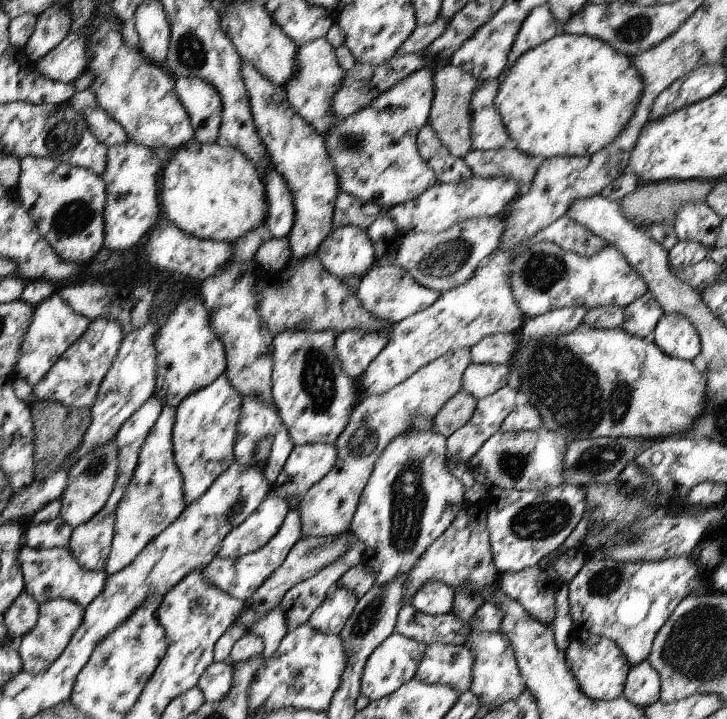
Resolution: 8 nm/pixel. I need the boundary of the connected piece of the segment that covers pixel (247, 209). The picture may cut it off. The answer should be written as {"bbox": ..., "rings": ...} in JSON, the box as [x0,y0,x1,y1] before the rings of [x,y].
{"bbox":[161,141,269,243],"rings":[[[192,141],[186,147],[172,153],[173,156],[163,174],[161,195],[165,218],[170,224],[183,230],[190,237],[229,243],[235,243],[251,231],[265,226],[269,210],[267,187],[252,159],[239,149],[223,142],[200,144]]]}

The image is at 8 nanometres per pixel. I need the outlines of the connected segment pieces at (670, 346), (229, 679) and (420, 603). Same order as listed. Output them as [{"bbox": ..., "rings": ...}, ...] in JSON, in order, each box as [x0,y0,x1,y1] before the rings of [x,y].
[{"bbox":[653,313,701,361],"rings":[[[663,313],[653,330],[654,340],[668,356],[692,361],[701,353],[696,327],[686,317]]]},{"bbox":[197,660,236,702],"rings":[[[216,660],[197,684],[206,701],[220,702],[230,694],[236,678],[236,668],[231,663]]]},{"bbox":[411,582,454,615],"rings":[[[426,582],[412,596],[411,604],[425,614],[438,615],[452,613],[454,589],[442,582]]]}]

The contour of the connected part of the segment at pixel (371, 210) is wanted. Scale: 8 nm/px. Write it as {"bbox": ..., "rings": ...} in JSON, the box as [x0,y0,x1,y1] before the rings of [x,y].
{"bbox":[332,184,383,230],"rings":[[[339,184],[338,188],[339,193],[333,208],[332,230],[346,225],[354,225],[368,230],[369,226],[383,210],[383,207],[369,204],[361,198],[348,194],[344,189],[340,189]]]}

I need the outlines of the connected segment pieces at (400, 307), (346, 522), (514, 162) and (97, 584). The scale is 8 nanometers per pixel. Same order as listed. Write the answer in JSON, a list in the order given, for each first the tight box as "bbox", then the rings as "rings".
[{"bbox":[357,263,441,323],"rings":[[[395,263],[372,266],[360,278],[357,286],[357,297],[360,304],[379,319],[393,321],[394,323],[432,306],[441,295],[440,292],[417,283],[409,272],[406,272]]]},{"bbox":[299,348,472,537],"rings":[[[455,348],[423,366],[385,394],[360,399],[352,408],[348,426],[335,442],[338,460],[334,468],[299,499],[302,537],[336,536],[350,529],[364,486],[386,446],[410,428],[412,416],[433,419],[440,408],[460,392],[463,372],[472,362],[470,348]]]},{"bbox":[463,147,538,193],"rings":[[[502,147],[492,150],[474,149],[463,156],[463,161],[477,177],[502,177],[519,184],[519,190],[525,193],[532,184],[538,167],[532,166],[531,155],[519,151],[517,147],[511,149]]]},{"bbox":[18,545,108,608],"rings":[[[23,545],[18,552],[20,570],[22,570],[24,590],[30,594],[40,606],[51,599],[62,598],[82,604],[85,608],[99,596],[104,589],[108,574],[105,570],[86,570],[72,556],[68,547],[50,549],[32,549]]]}]

